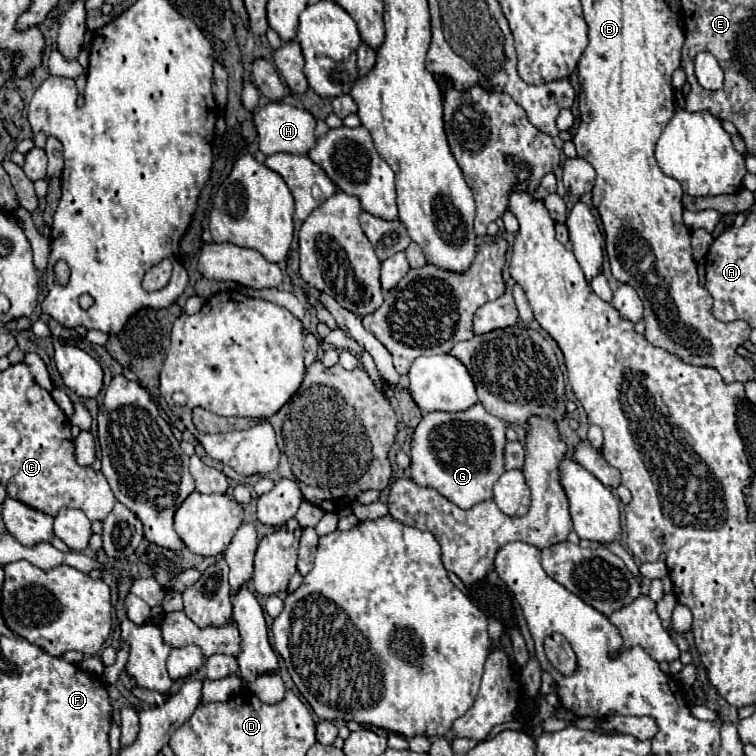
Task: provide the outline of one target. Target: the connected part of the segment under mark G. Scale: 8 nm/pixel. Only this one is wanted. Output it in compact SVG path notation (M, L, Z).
M480 402L464 412L428 412L412 434L412 480L436 488L460 508L472 508L492 498L492 486L502 476L506 422L492 416Z

